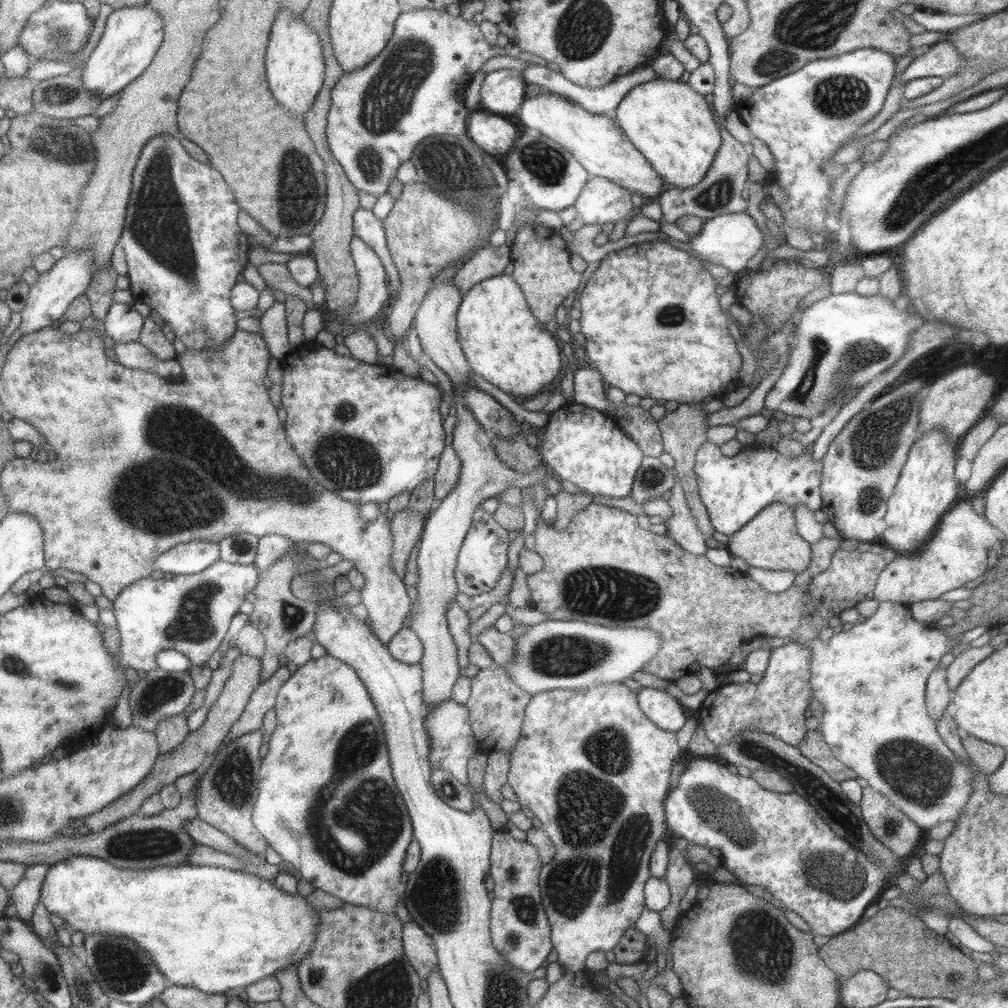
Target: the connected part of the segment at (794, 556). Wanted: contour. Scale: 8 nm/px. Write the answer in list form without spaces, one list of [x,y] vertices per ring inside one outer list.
[[[782,502],[766,506],[740,531],[730,537],[727,543],[727,550],[733,556],[742,558],[750,567],[790,570],[798,574],[807,571],[812,560],[811,545],[798,534],[794,509]]]

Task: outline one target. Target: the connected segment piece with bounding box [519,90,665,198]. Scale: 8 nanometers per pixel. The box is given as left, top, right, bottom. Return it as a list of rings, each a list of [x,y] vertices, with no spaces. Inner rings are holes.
[[[552,91],[526,96],[521,104],[520,122],[535,128],[544,137],[564,146],[574,158],[592,175],[608,178],[632,193],[643,196],[658,196],[664,179],[652,168],[648,159],[632,145],[626,133],[609,116],[594,114],[578,103]]]

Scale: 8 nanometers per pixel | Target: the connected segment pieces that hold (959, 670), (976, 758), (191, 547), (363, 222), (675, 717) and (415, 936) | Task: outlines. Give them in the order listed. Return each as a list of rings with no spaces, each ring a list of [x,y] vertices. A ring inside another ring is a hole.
[[[992,645],[981,647],[970,647],[960,653],[955,660],[947,666],[947,683],[950,690],[954,692],[957,686],[974,670],[977,664],[988,658],[995,651]]]
[[[960,729],[959,735],[967,755],[976,763],[982,773],[986,775],[994,774],[1002,766],[1007,755],[1006,748],[973,737],[966,733],[964,729]]]
[[[190,541],[179,543],[154,561],[154,568],[170,574],[191,575],[202,572],[220,560],[218,543]]]
[[[360,206],[353,214],[353,231],[356,236],[359,236],[367,245],[370,245],[372,250],[375,250],[375,253],[380,257],[387,272],[387,281],[393,293],[392,296],[395,296],[400,290],[400,279],[398,278],[398,269],[387,247],[383,221],[372,210]]]
[[[642,687],[637,692],[637,701],[642,712],[664,730],[677,732],[687,720],[680,702],[667,691]]]
[[[411,918],[403,926],[403,947],[410,965],[415,968],[420,979],[427,979],[432,968],[438,967],[435,942]]]

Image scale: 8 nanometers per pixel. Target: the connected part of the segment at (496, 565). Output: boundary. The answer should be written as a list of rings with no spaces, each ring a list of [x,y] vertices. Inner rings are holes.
[[[478,506],[474,512],[468,535],[458,554],[455,581],[459,592],[473,597],[492,591],[502,572],[508,568],[510,542],[509,531],[496,523],[493,514],[489,514],[481,506]]]

